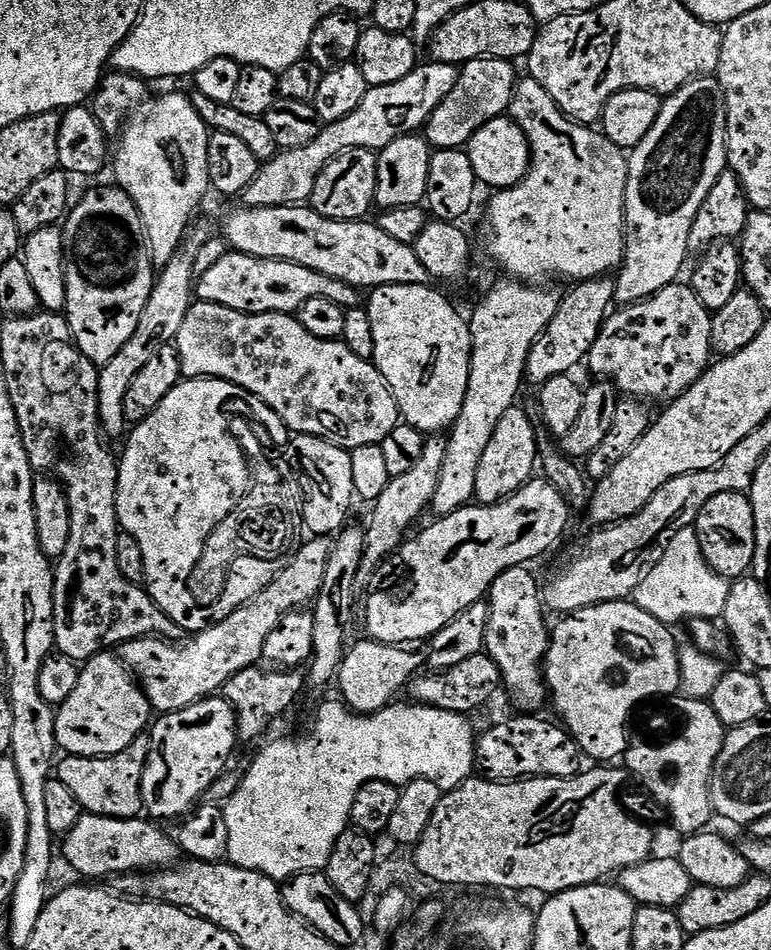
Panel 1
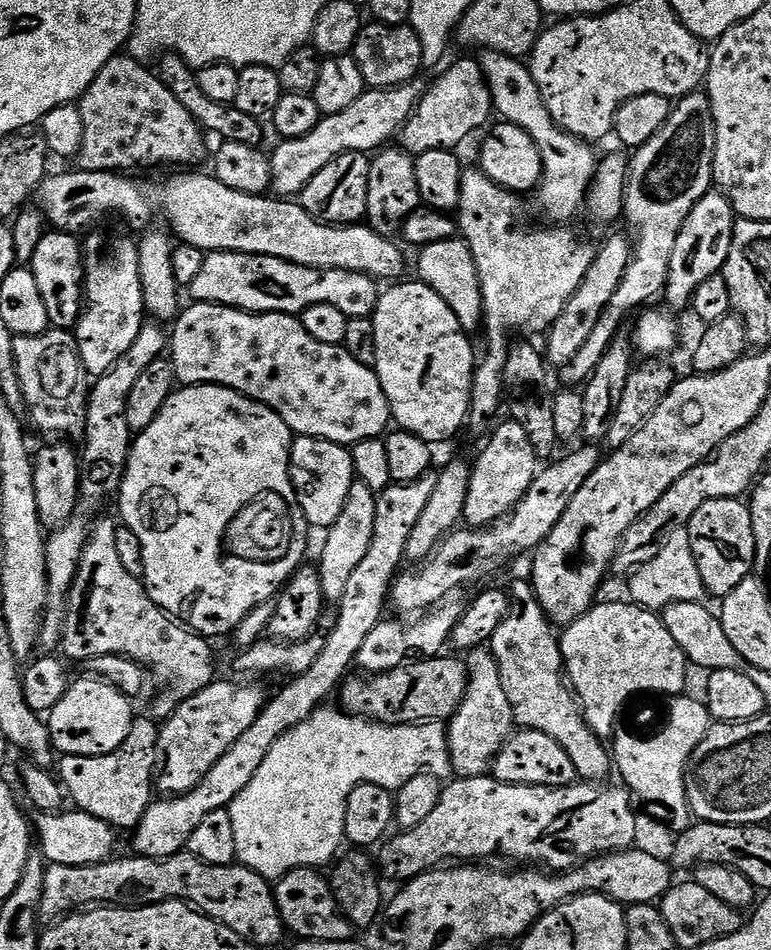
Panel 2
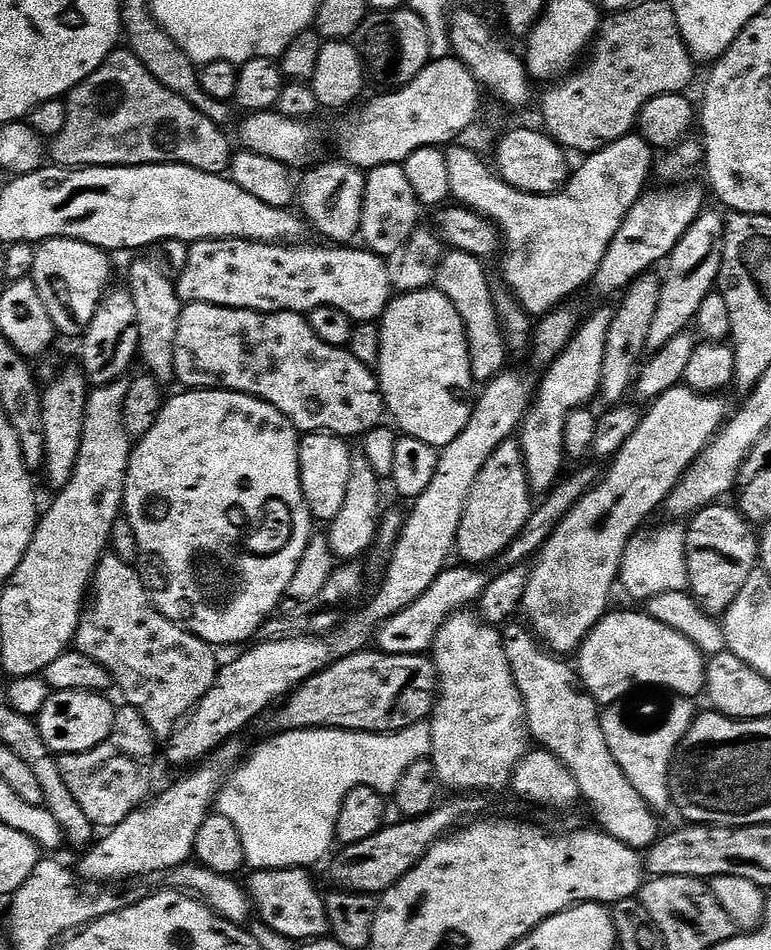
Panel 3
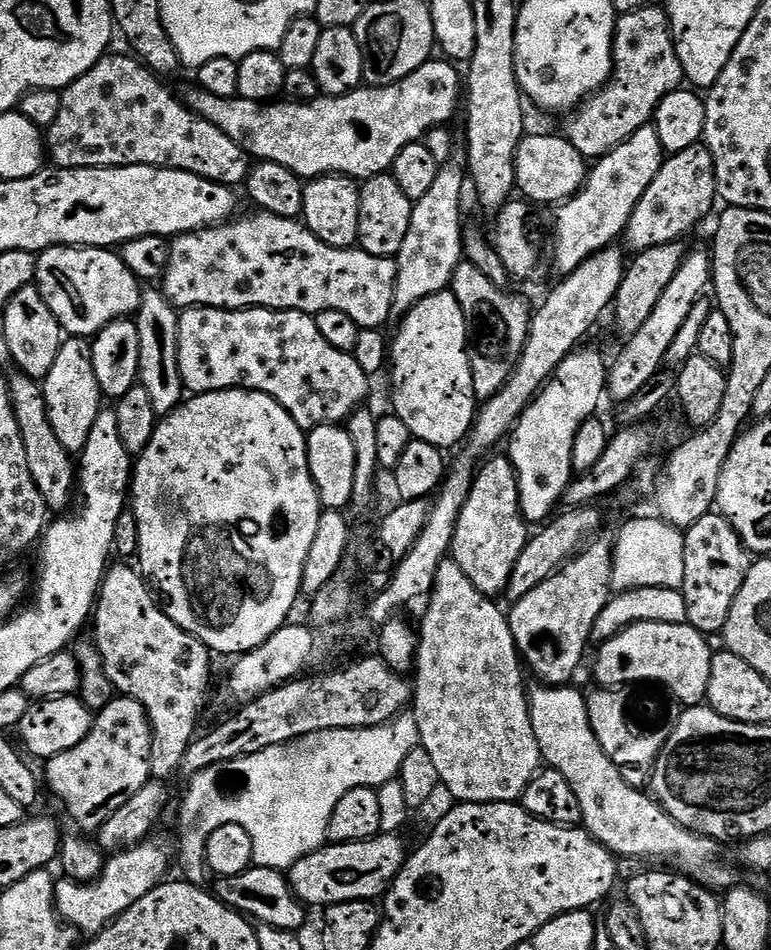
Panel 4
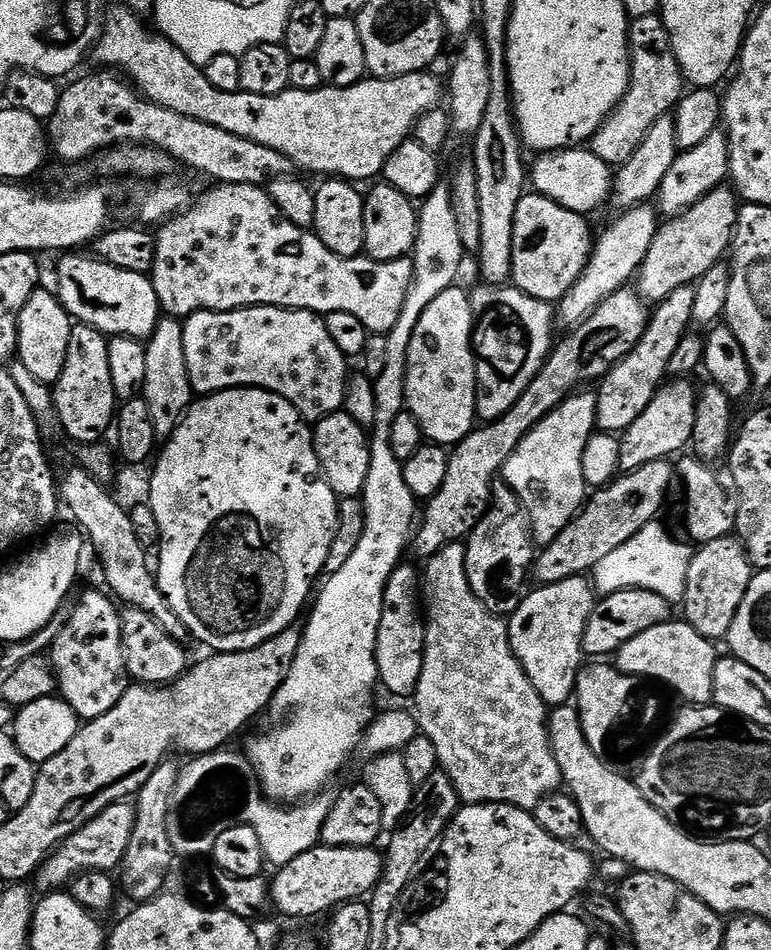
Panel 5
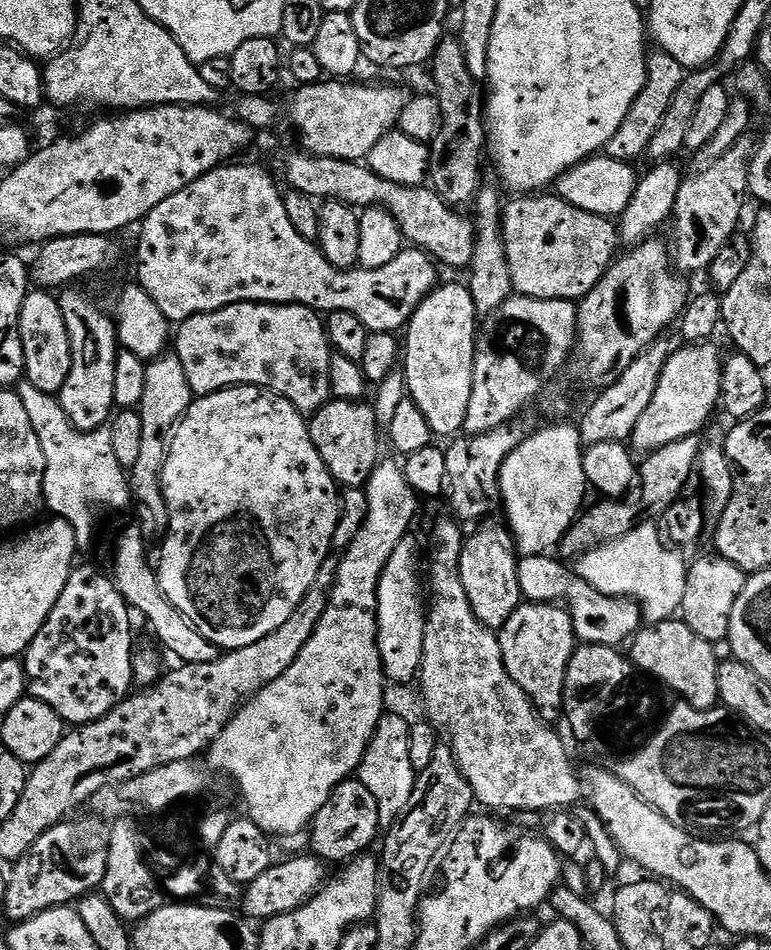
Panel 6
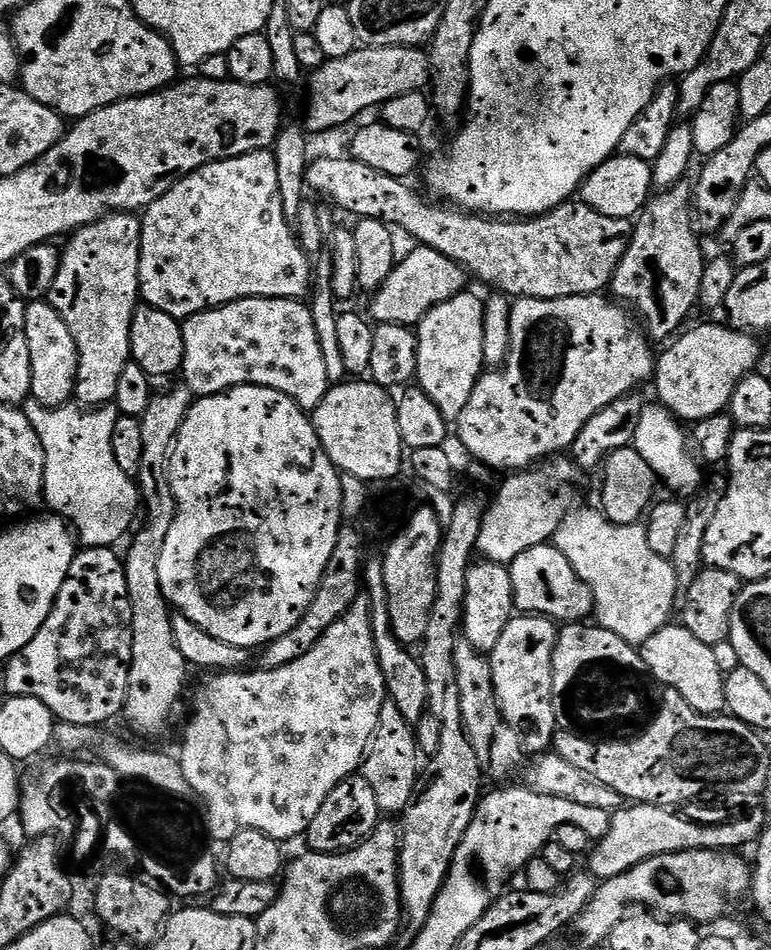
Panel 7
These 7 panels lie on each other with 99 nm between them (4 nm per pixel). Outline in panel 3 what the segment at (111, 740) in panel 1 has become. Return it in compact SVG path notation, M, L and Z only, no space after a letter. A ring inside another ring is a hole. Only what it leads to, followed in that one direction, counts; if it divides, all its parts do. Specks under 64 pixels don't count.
M52 692L46 706L42 706L39 716L35 717L42 742L46 742L53 754L78 754L94 750L102 742L106 742L116 721L117 705L112 705L108 698L98 692Z

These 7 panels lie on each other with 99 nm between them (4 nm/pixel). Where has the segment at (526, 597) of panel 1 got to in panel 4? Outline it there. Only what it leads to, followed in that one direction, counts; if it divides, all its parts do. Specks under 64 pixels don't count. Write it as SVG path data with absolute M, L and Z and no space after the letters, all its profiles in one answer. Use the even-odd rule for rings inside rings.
M576 686L536 687L540 688L533 687L528 693L528 709L534 738L538 738L540 759L547 767L558 770L570 782L574 794L578 794L584 831L617 857L653 856L656 860L672 860L676 856L675 867L709 890L727 890L737 883L737 869L716 857L717 841L683 828L647 791L639 792L628 785L627 778L620 773L621 765L615 764L606 750L602 750L594 734L585 693L580 693Z

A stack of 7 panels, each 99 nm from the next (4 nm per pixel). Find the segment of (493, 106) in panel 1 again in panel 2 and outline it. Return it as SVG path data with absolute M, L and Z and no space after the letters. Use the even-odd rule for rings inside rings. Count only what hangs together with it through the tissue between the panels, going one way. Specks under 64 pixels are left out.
M479 59L460 60L457 64L450 64L433 84L427 85L416 111L400 129L398 140L404 151L419 154L439 148L459 149L459 144L471 132L478 131L488 119L493 119L492 95L488 89L488 79L480 68Z

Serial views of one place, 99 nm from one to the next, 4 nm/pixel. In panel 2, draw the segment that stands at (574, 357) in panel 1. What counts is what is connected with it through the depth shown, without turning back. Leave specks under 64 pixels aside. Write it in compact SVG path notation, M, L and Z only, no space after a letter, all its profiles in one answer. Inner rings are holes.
M612 236L604 245L596 248L596 257L594 262L590 262L590 270L586 270L586 278L582 278L578 290L574 290L570 302L566 302L562 314L558 314L558 318L548 329L546 360L553 369L563 369L564 365L569 364L574 358L574 354L578 354L586 338L590 338L594 331L602 310L606 310L606 302L610 302L618 282L622 282L622 274L626 274L626 266L632 257L632 244L629 237L624 236Z

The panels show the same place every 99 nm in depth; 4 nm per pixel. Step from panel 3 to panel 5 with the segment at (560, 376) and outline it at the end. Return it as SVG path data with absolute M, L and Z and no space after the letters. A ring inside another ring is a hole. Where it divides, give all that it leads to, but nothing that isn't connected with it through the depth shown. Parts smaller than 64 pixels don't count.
M580 390L562 401L550 414L546 414L520 439L520 445L512 452L510 459L504 463L502 480L520 499L520 507L527 523L530 535L537 545L549 544L566 530L566 526L580 513L589 495L589 485L584 482L582 474L582 450L586 442L597 431L596 427L596 392Z

